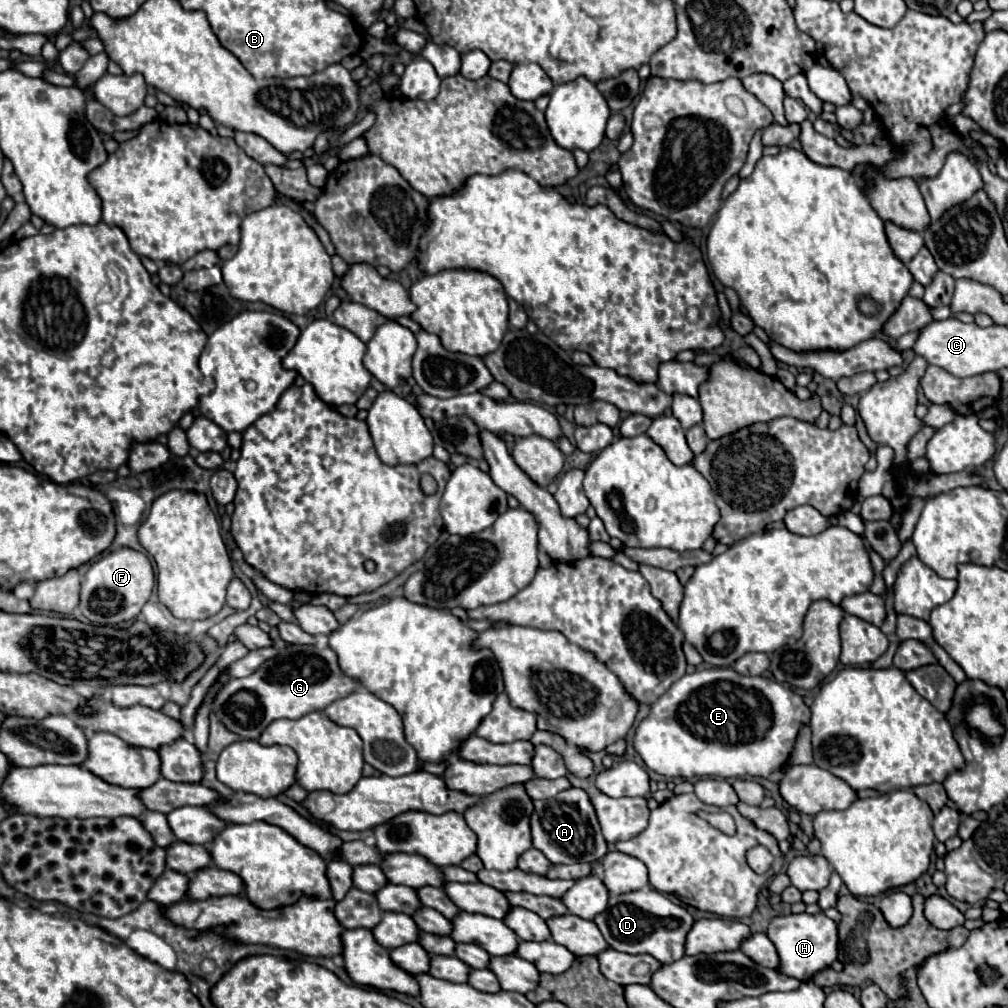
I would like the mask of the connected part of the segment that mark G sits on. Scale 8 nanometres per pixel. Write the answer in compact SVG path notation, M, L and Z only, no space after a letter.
M287 645L279 651L279 655L275 659L269 659L259 671L243 677L243 679L229 679L227 689L225 685L221 687L221 691L217 693L215 701L213 701L213 713L219 715L221 723L237 733L243 735L243 739L253 739L257 741L261 731L275 719L301 719L307 713L313 711L323 711L327 709L333 701L343 699L347 695L351 695L355 689L359 689L361 683L351 679L349 675L345 675L337 663L337 655L325 647L319 649L315 645Z

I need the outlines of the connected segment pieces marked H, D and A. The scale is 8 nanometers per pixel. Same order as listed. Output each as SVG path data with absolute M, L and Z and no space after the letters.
M801 913L801 915L779 915L771 919L767 937L775 943L779 959L783 963L781 973L795 977L799 981L811 979L817 971L829 967L837 959L837 923L825 917L823 913Z
M639 889L625 895L611 895L607 911L595 917L595 925L615 951L631 955L651 953L661 963L673 963L685 955L685 937L693 927L693 917L685 907L675 905L663 893L655 889Z
M571 787L557 793L551 799L533 801L535 811L531 815L533 847L539 849L553 865L573 863L597 863L607 855L607 841L601 835L595 807L583 789Z

